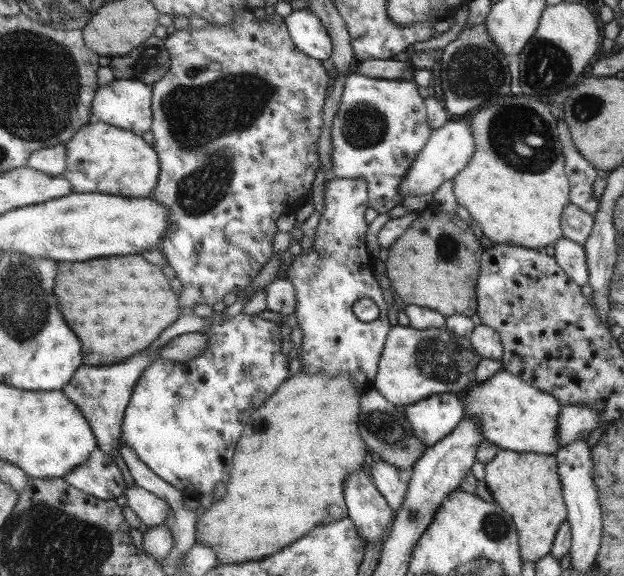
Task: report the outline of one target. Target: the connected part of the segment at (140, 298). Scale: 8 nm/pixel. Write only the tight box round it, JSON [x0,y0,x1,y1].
[55,254,179,365]

